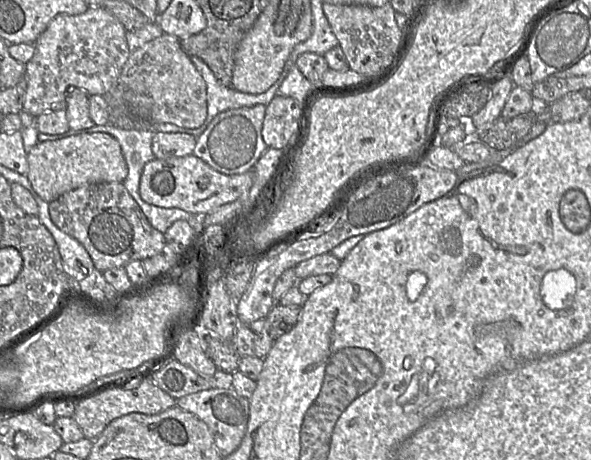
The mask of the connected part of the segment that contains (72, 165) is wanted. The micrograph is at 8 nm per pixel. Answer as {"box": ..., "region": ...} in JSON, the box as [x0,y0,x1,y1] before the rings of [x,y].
{"box":[27,133,128,203],"region":[[[90,133],[38,142],[28,153],[27,177],[34,191],[50,203],[66,192],[95,183],[123,183],[128,175],[119,142],[107,133]]]}

